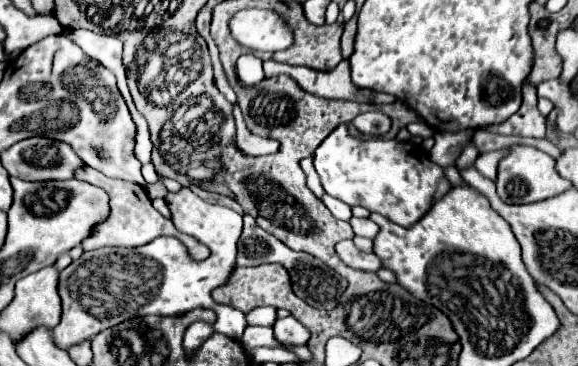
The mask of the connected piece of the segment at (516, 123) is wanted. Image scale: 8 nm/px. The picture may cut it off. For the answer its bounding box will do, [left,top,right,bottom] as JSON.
[481,82,547,138]

